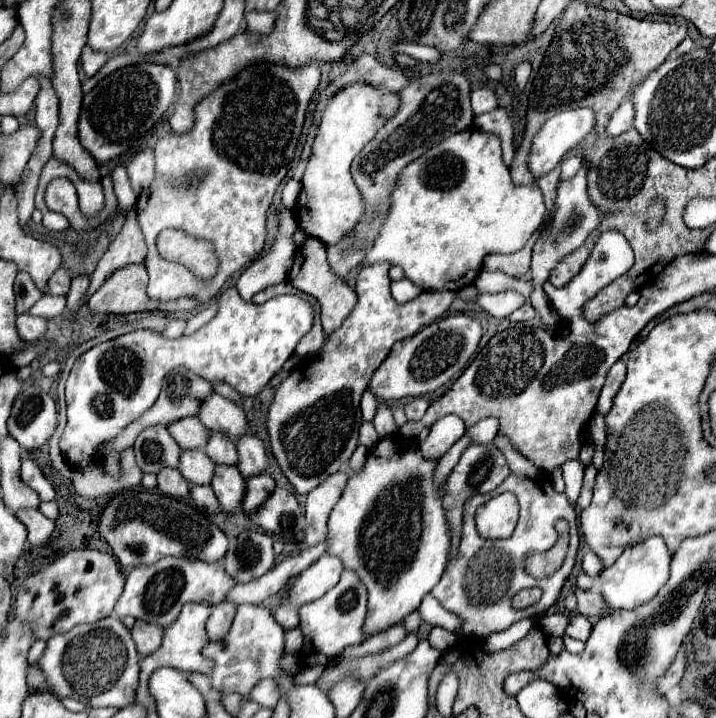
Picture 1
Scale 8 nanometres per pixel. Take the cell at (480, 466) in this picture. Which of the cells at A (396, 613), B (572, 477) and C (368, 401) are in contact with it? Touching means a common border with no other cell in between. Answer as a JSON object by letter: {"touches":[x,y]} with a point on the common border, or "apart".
{"A":{"touches":[447,523]},"B":"apart","C":"apart"}

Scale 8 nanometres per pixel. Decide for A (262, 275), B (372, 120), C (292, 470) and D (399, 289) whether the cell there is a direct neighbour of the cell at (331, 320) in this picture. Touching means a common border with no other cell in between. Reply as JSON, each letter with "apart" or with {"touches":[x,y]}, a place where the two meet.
{"A":{"touches":[292,263]},"B":{"touches":[317,239]},"C":{"touches":[348,315]},"D":"apart"}

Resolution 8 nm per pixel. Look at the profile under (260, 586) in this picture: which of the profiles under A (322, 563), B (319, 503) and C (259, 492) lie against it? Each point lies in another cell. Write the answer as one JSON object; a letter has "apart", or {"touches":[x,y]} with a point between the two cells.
{"A":{"touches":[305,568]},"B":{"touches":[315,544]},"C":"apart"}

